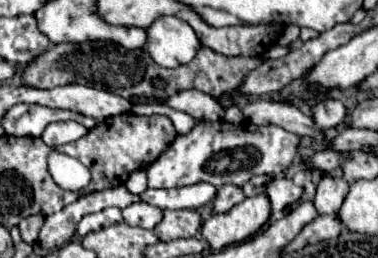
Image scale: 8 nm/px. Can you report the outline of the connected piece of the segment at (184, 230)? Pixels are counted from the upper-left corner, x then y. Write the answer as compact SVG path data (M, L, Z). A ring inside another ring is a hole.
M181 209L181 211L163 211L163 221L155 227L155 235L159 241L173 241L179 237L193 237L201 225L201 217L197 211Z

